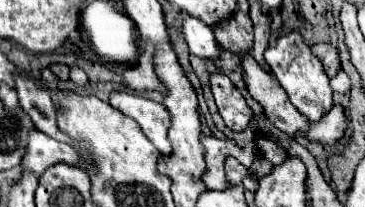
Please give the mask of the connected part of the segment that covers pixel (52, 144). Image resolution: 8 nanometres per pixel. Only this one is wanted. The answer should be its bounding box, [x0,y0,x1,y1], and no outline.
[21,132,81,174]

